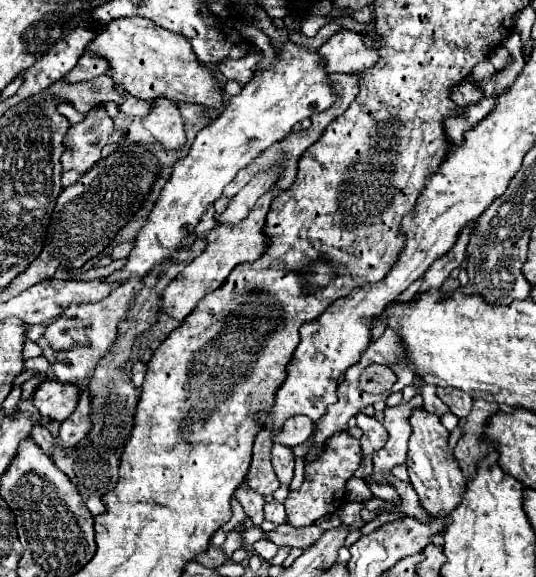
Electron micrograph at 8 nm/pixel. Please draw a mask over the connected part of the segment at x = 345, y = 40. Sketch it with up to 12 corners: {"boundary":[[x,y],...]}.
{"boundary":[[348,30],[320,46],[328,72],[360,72],[378,62]]}

